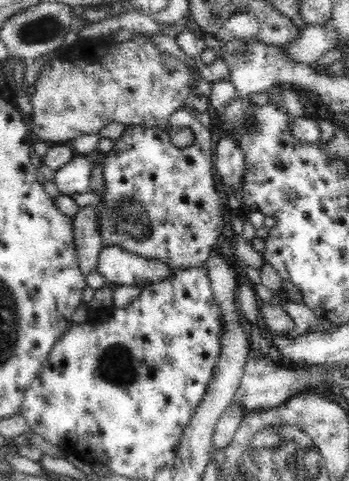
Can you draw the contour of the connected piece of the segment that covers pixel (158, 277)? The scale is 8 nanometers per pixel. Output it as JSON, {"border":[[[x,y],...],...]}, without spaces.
{"border":[[[104,246],[99,255],[96,269],[104,276],[107,285],[152,285],[164,281],[171,273],[171,267],[162,260],[145,258],[132,254],[120,246]]]}

